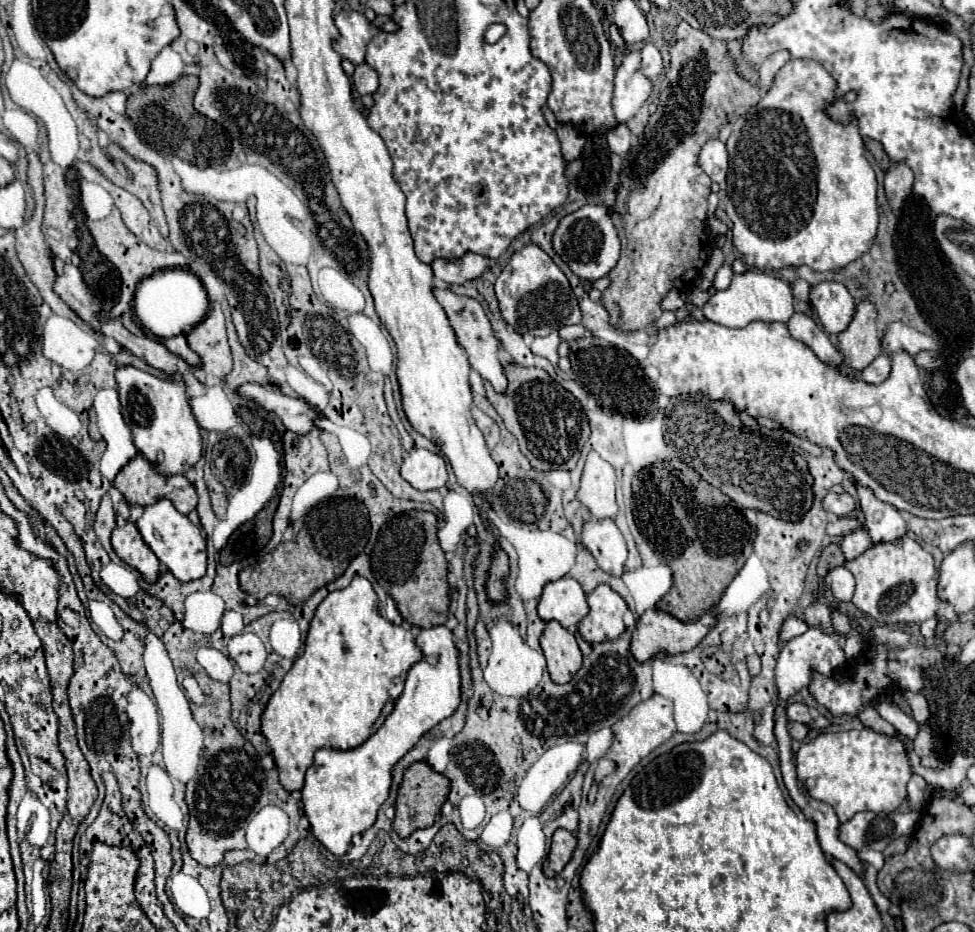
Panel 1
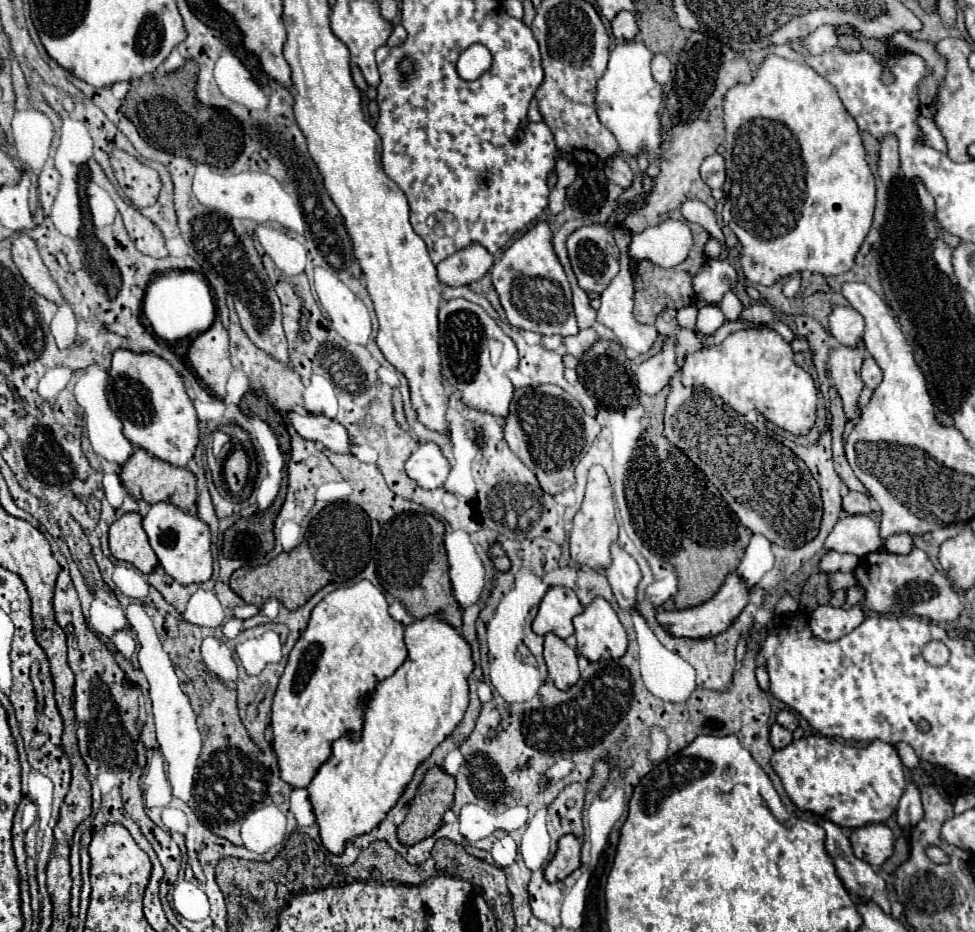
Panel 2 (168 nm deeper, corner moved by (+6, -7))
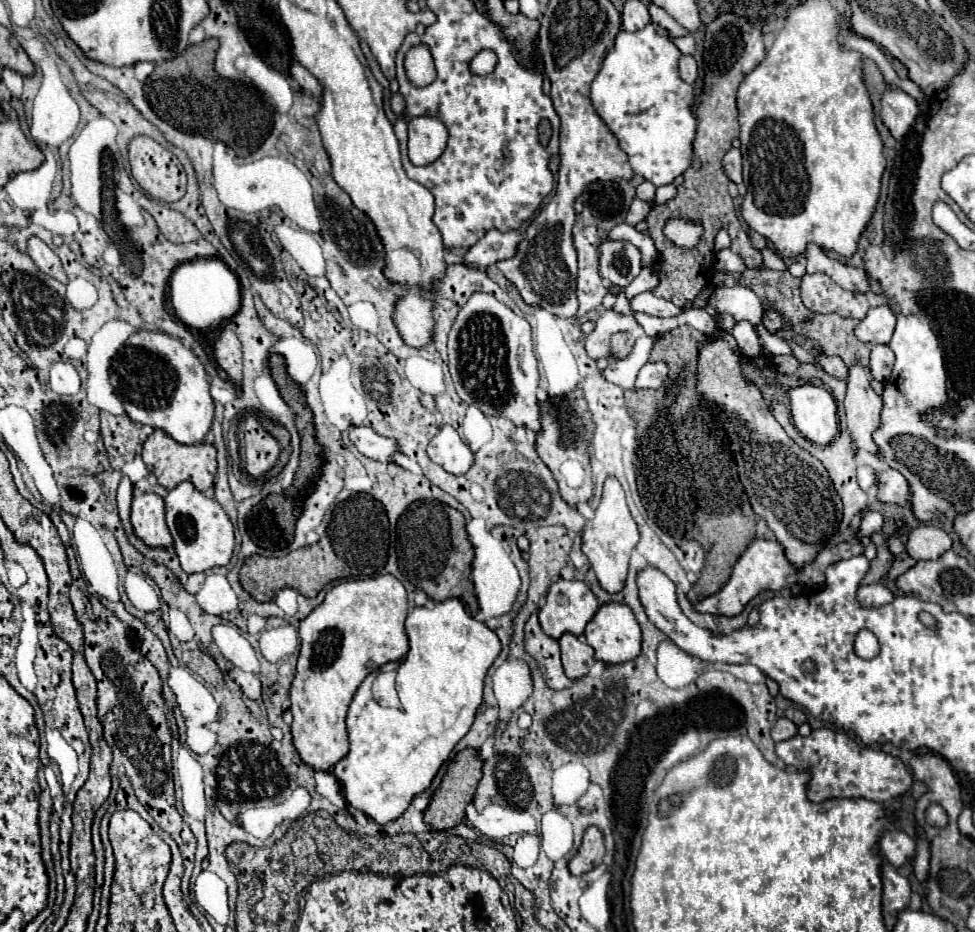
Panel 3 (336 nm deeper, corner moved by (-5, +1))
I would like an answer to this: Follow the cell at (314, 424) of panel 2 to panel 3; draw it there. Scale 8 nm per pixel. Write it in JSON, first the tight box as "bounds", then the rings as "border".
{"bounds":[350,426,400,462],"border":[[[354,426],[350,430],[350,440],[354,442],[354,446],[368,458],[378,460],[378,462],[394,462],[394,454],[400,452],[398,440],[388,438],[388,436],[380,436],[376,434],[372,428],[368,426]]]}

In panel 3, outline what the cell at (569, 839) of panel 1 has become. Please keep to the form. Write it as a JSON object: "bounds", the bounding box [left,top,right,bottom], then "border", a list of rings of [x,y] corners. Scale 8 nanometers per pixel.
{"bounds":[568,828,606,876],"border":[[[588,828],[584,832],[584,840],[576,856],[570,860],[568,868],[574,876],[582,876],[584,872],[590,872],[598,864],[602,864],[606,856],[606,846],[604,846],[604,834],[598,828]]]}

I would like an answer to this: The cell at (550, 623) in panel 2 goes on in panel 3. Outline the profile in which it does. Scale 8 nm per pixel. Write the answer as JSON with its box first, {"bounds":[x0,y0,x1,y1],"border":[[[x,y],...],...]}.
{"bounds":[538,578,600,640],"border":[[[560,578],[560,580],[556,580],[556,582],[548,588],[546,602],[544,602],[544,606],[540,608],[540,612],[538,612],[538,620],[540,620],[542,630],[544,630],[550,638],[554,638],[554,640],[558,640],[558,638],[560,638],[562,634],[566,634],[566,632],[570,632],[570,634],[574,634],[574,636],[580,636],[580,634],[584,632],[584,626],[586,626],[586,624],[592,620],[592,616],[598,612],[598,608],[600,608],[600,604],[598,604],[594,592],[590,590],[590,586],[588,586],[586,582]]]}

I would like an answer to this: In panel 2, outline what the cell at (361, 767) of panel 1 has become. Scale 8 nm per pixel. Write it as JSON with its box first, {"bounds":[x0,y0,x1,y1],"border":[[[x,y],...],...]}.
{"bounds":[307,616,473,856],"border":[[[427,616],[407,626],[405,644],[409,656],[403,662],[403,666],[391,678],[379,682],[375,692],[365,702],[365,722],[361,740],[359,742],[351,742],[349,738],[335,740],[331,746],[329,760],[323,762],[323,766],[307,786],[321,842],[331,854],[337,856],[343,854],[347,842],[355,840],[361,834],[371,832],[387,816],[387,812],[395,806],[401,792],[409,784],[421,760],[425,760],[431,754],[431,750],[437,744],[441,744],[441,740],[445,740],[449,732],[453,732],[453,728],[461,722],[467,710],[469,702],[467,676],[473,670],[469,644],[437,616]]]}

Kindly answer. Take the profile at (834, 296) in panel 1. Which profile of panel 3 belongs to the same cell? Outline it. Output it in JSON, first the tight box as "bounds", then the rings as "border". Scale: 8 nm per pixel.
{"bounds":[856,306,896,344],"border":[[[888,306],[870,308],[866,318],[856,326],[856,336],[866,344],[888,344],[896,326],[896,314]]]}

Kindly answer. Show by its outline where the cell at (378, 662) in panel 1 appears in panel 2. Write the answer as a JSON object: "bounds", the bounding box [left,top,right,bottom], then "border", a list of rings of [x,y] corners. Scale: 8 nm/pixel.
{"bounds":[271,580,407,788],"border":[[[369,580],[339,588],[327,594],[313,608],[311,620],[293,646],[289,662],[279,678],[271,712],[271,730],[275,734],[273,750],[277,754],[281,778],[291,788],[305,788],[313,780],[317,768],[329,758],[333,740],[351,736],[357,742],[361,738],[367,698],[371,696],[371,692],[375,692],[377,682],[393,676],[393,672],[405,662],[405,658],[407,648],[403,642],[403,626],[389,616],[385,596]]]}

